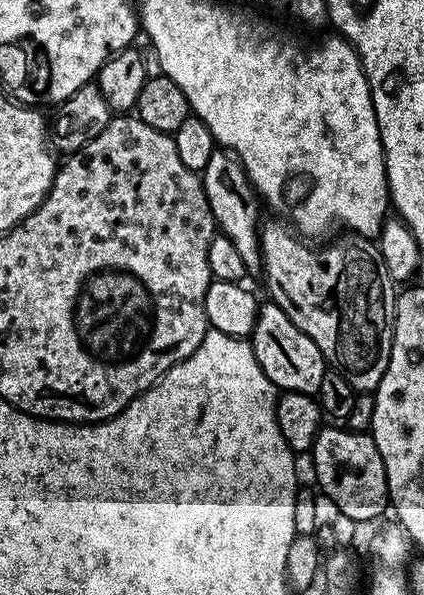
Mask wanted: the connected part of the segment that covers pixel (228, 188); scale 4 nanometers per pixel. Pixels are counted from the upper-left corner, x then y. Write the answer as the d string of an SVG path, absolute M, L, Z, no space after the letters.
M217 148L210 156L210 164L206 164L202 172L202 181L206 200L210 204L210 212L214 216L219 233L234 240L234 248L238 248L239 254L242 255L245 271L259 271L262 266L262 255L260 253L261 227L256 226L258 195L253 190L252 182L239 158L223 148Z

